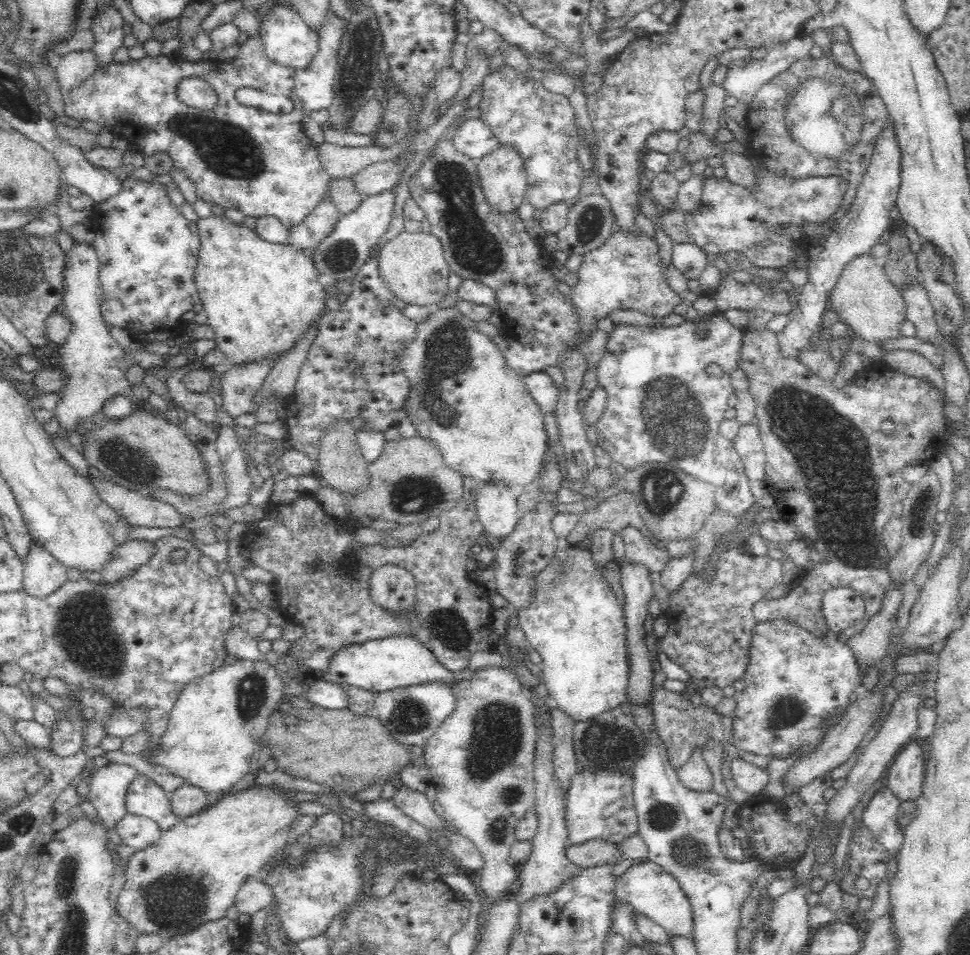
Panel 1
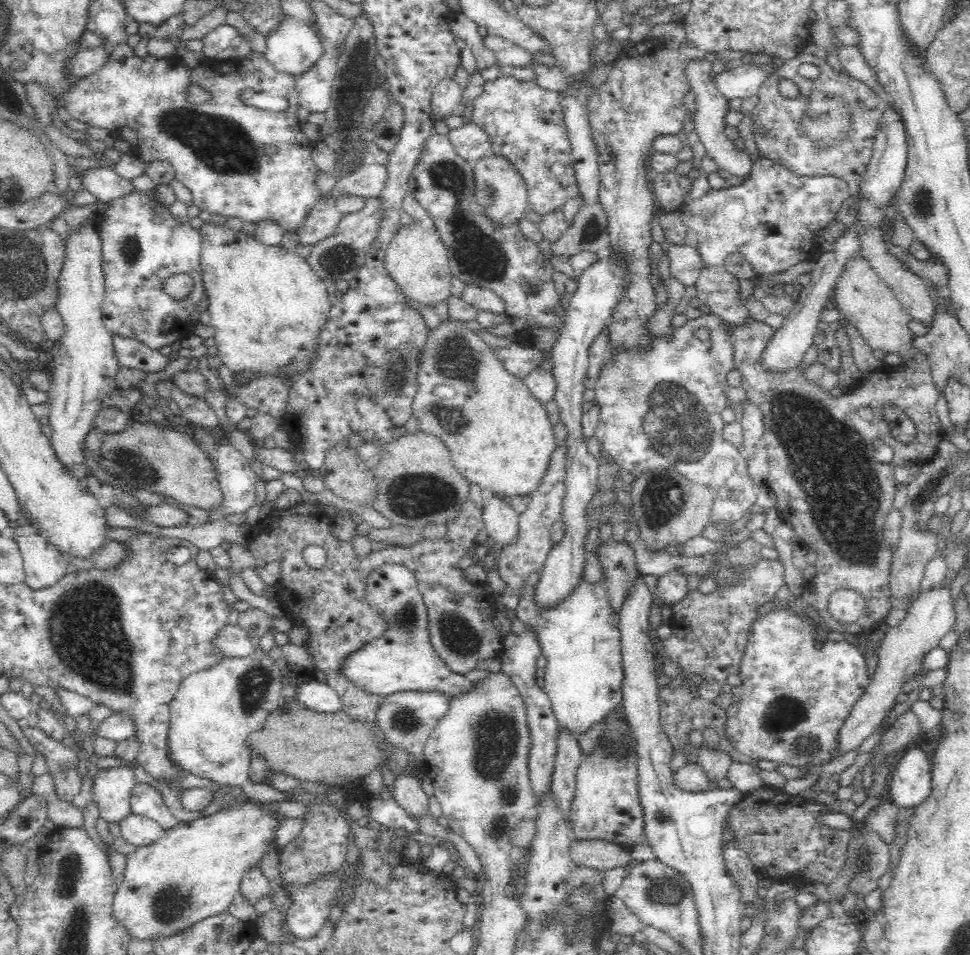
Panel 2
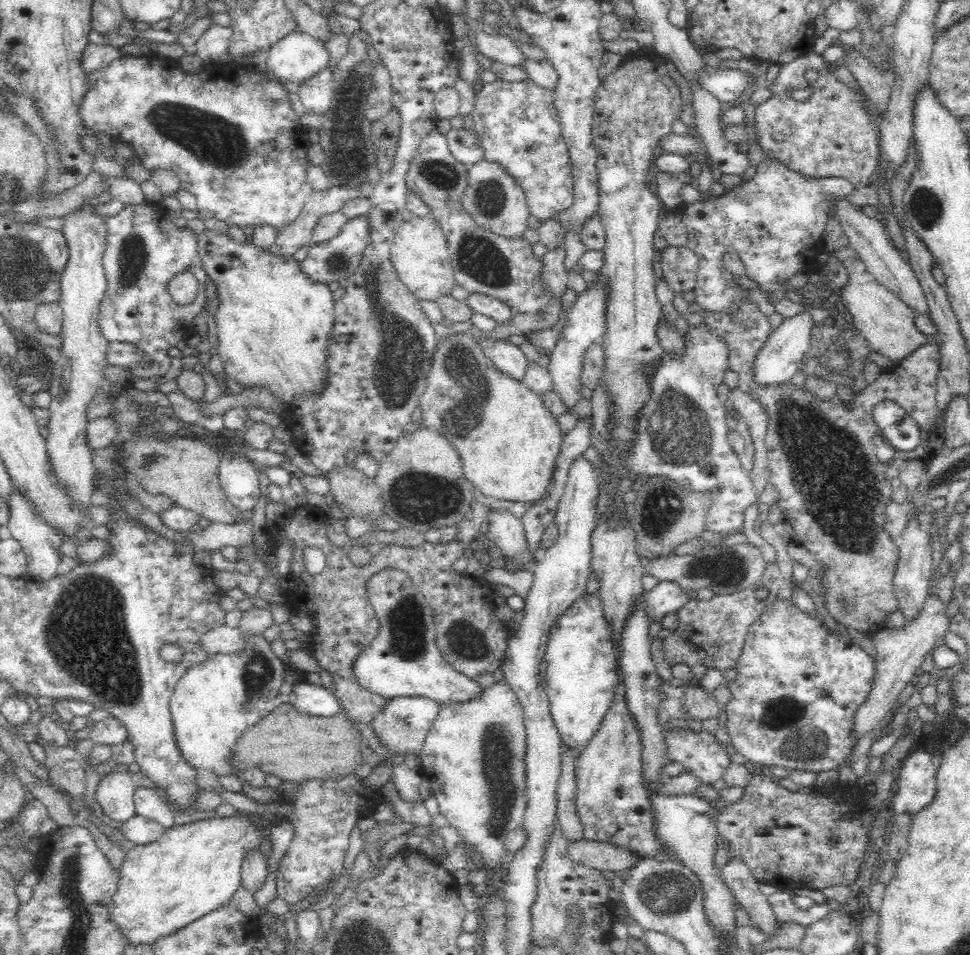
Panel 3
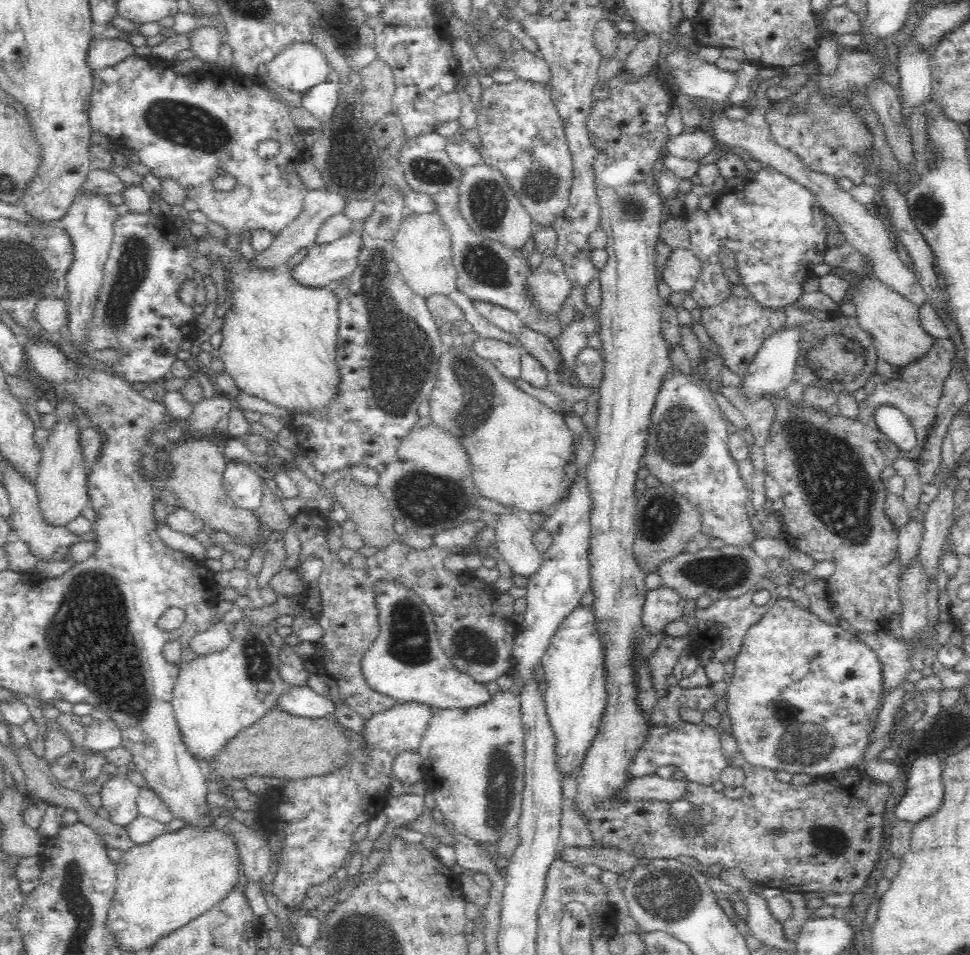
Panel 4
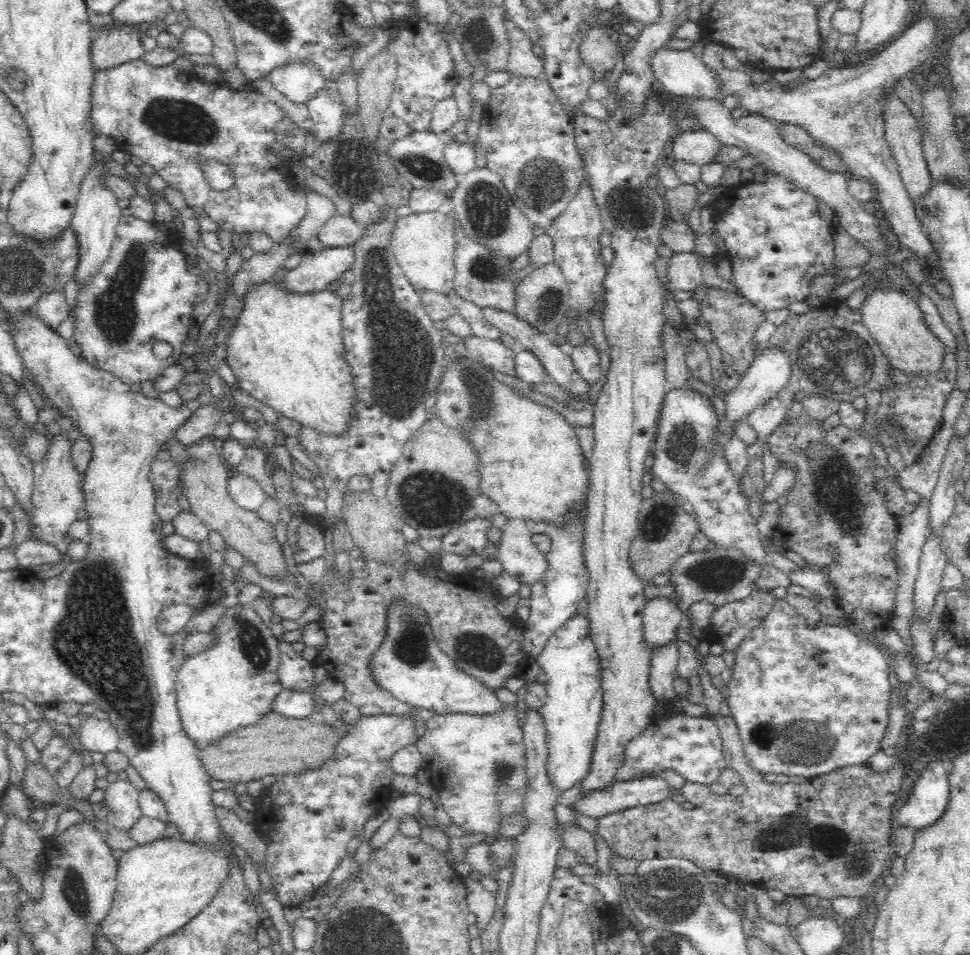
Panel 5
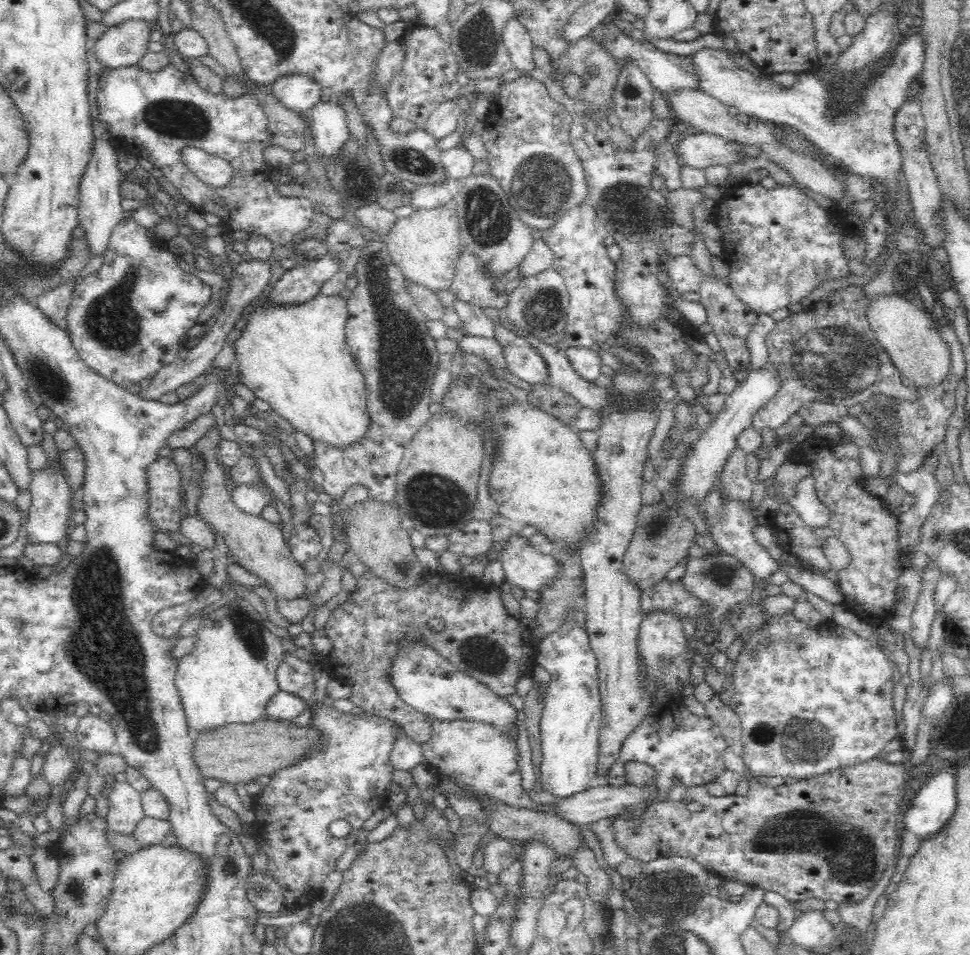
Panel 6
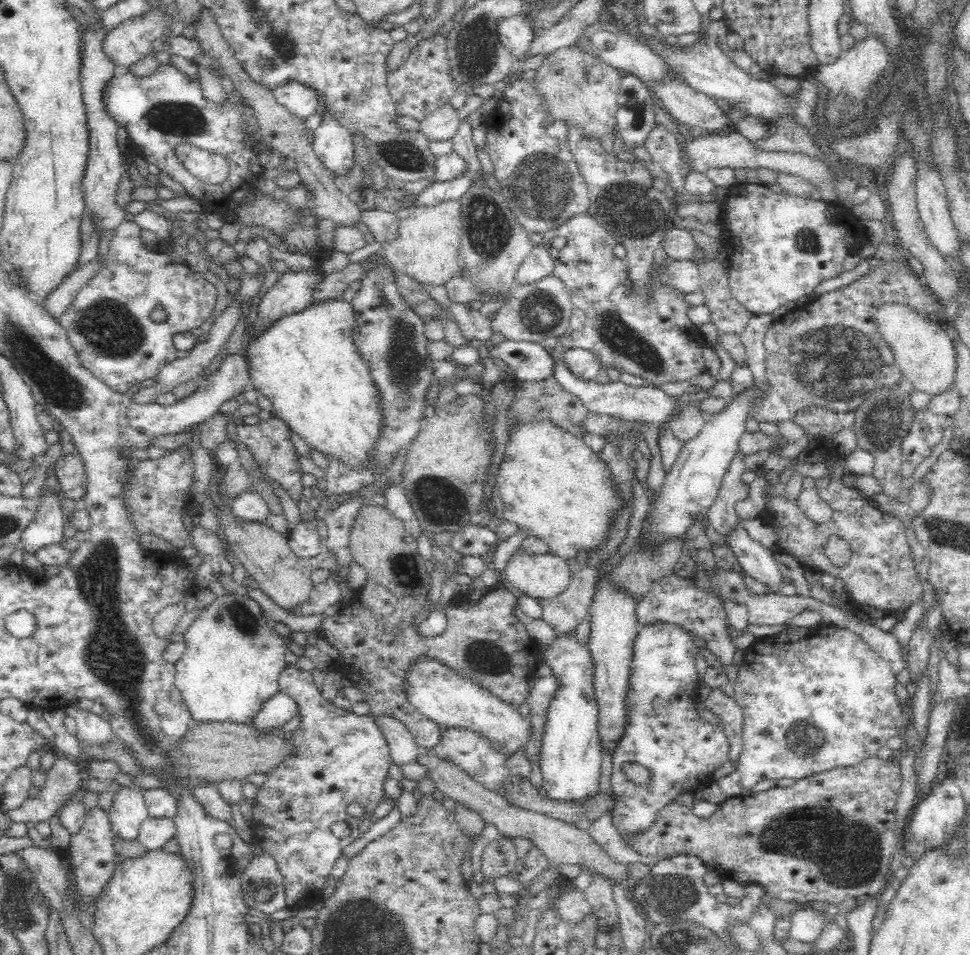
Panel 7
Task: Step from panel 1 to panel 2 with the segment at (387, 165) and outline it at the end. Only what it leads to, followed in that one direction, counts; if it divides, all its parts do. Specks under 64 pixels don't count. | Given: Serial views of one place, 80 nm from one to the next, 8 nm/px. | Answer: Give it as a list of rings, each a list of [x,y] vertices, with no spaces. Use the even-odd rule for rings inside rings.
[[[376,162],[366,164],[362,171],[338,178],[332,192],[326,196],[328,203],[335,204],[341,197],[356,196],[374,199],[386,182],[386,166]]]

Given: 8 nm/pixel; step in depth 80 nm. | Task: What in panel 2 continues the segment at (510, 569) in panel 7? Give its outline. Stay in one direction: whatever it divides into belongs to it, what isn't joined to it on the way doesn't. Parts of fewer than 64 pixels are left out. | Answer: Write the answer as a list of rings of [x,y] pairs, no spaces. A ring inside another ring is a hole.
[[[490,495],[484,504],[484,524],[490,538],[500,546],[518,542],[519,514],[503,502],[502,496]]]

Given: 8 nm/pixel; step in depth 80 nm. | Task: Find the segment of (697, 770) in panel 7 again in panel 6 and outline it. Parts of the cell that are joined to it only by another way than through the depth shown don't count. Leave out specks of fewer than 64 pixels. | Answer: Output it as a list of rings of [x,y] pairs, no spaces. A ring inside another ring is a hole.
[[[653,613],[644,617],[638,634],[638,661],[640,661],[640,675],[642,675],[642,685],[646,693],[650,696],[649,711],[634,725],[630,734],[622,741],[620,754],[612,762],[605,783],[616,788],[622,788],[629,784],[626,781],[625,764],[629,762],[645,763],[656,770],[656,782],[653,795],[645,801],[640,801],[631,807],[620,809],[613,819],[617,820],[640,820],[644,812],[658,802],[666,801],[670,790],[681,784],[686,788],[690,786],[702,786],[716,781],[722,772],[726,771],[724,754],[726,753],[726,739],[722,737],[720,727],[710,717],[699,717],[688,710],[688,706],[682,702],[684,700],[684,688],[695,685],[693,682],[692,671],[694,665],[695,647],[690,646],[690,642],[685,642],[684,628],[680,618],[672,615],[662,615],[662,613]]]

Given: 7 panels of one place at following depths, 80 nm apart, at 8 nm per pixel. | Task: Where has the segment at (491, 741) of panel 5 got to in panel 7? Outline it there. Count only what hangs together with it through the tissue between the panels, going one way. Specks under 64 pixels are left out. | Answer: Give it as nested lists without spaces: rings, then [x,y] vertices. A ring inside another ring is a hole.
[[[457,728],[442,729],[442,744],[433,750],[439,758],[450,760],[466,770],[474,780],[482,783],[486,788],[497,792],[499,782],[509,777],[512,772],[507,770],[508,757],[500,755],[489,745],[490,740],[484,740],[471,732],[464,732]]]

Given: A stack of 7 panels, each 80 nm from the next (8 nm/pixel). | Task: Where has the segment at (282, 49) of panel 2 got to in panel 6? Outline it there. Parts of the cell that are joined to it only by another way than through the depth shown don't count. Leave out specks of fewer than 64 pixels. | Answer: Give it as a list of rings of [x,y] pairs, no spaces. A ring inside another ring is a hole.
[[[284,76],[272,84],[275,97],[286,108],[310,115],[312,108],[325,97],[322,88],[305,76]]]

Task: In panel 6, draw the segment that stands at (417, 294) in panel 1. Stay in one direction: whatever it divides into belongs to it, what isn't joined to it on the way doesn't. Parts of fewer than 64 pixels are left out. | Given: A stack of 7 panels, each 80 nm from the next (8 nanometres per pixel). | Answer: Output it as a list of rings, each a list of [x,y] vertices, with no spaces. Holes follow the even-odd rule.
[[[440,206],[413,210],[407,218],[400,218],[388,236],[383,237],[390,260],[404,277],[436,292],[449,290],[454,279],[457,261],[464,248],[460,238],[459,217],[456,208]]]

